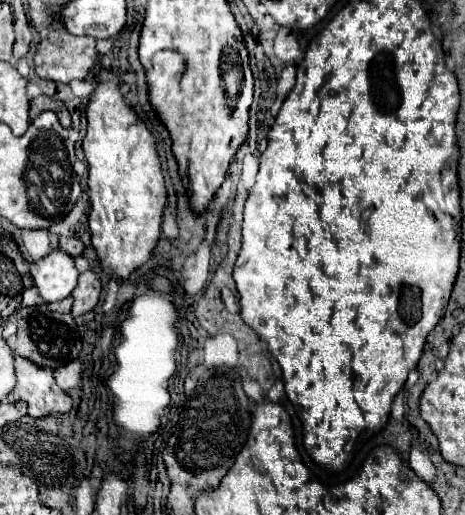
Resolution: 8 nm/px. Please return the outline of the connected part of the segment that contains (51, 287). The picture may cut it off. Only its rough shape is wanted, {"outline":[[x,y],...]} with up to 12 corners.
{"outline":[[55,249],[31,263],[39,295],[63,301],[77,287],[73,257]]}

